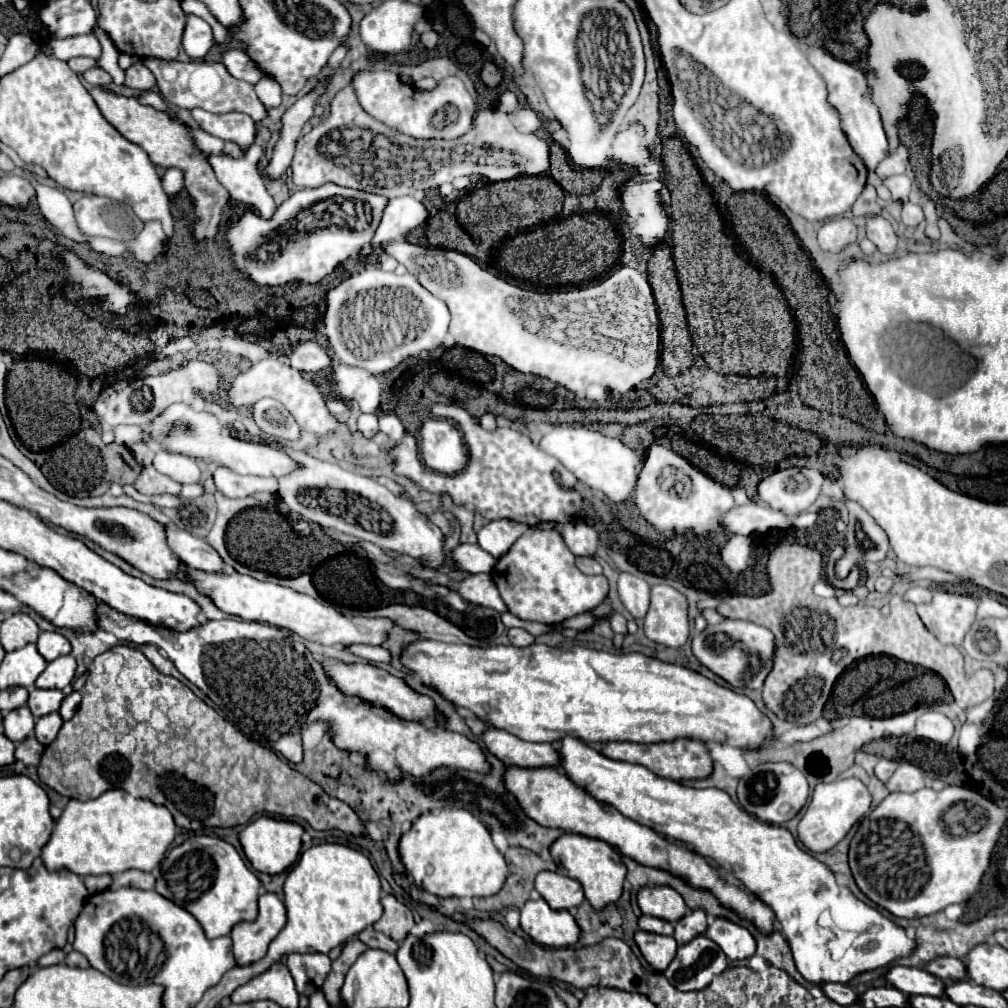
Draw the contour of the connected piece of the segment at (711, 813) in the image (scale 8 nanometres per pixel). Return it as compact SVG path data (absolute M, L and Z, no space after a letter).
M565 737L565 741L557 745L557 751L561 755L561 765L567 771L569 779L577 781L577 785L585 787L593 797L597 797L599 801L609 801L625 817L647 825L669 839L677 839L691 845L691 849L703 855L705 859L735 873L735 877L741 879L751 893L755 893L773 909L781 925L781 933L791 945L795 965L809 983L849 983L861 973L887 967L889 963L903 957L911 957L917 949L917 939L911 939L903 927L881 915L875 907L857 899L847 887L837 885L833 871L829 871L827 865L819 863L803 849L799 849L793 835L785 827L755 819L753 815L745 813L737 803L733 803L725 791L685 787L677 781L657 777L643 765L613 761L603 753L591 749L583 741L573 741L573 737Z

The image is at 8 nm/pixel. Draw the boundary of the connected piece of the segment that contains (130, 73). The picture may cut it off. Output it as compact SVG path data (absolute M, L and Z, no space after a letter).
M139 59L137 63L133 63L133 65L125 71L125 75L127 75L125 85L131 87L131 89L149 91L149 89L155 87L155 77L153 77L153 73L145 67L143 59Z

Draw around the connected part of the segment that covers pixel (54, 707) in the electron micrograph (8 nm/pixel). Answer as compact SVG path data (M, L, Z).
M33 689L29 693L27 705L29 705L31 713L35 715L35 719L39 719L43 715L49 715L53 711L59 711L63 697L65 695L59 689Z

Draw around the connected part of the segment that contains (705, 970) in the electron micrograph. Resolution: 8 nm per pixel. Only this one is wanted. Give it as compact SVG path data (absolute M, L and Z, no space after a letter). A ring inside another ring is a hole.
M699 935L677 949L675 959L669 963L663 975L679 991L701 991L725 969L725 953L721 953L721 949L717 949L717 945L713 945L713 941L709 941L705 935Z

